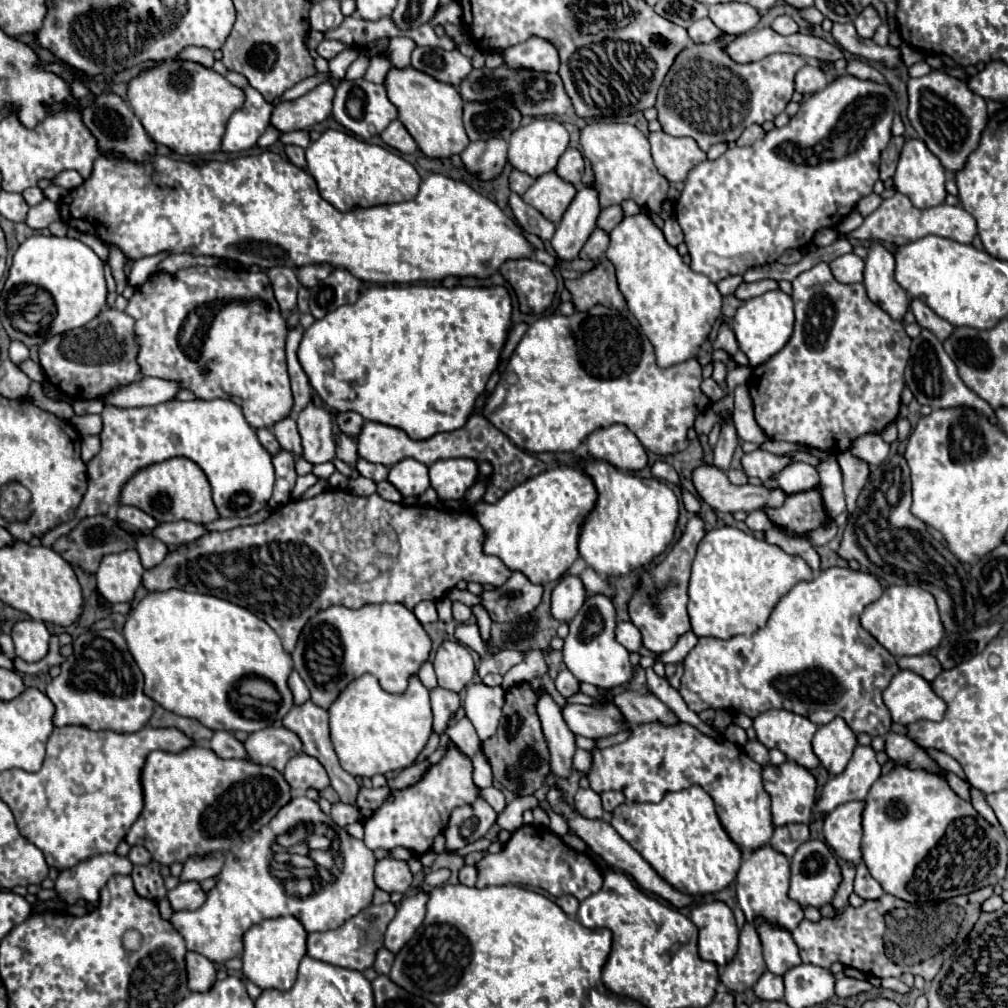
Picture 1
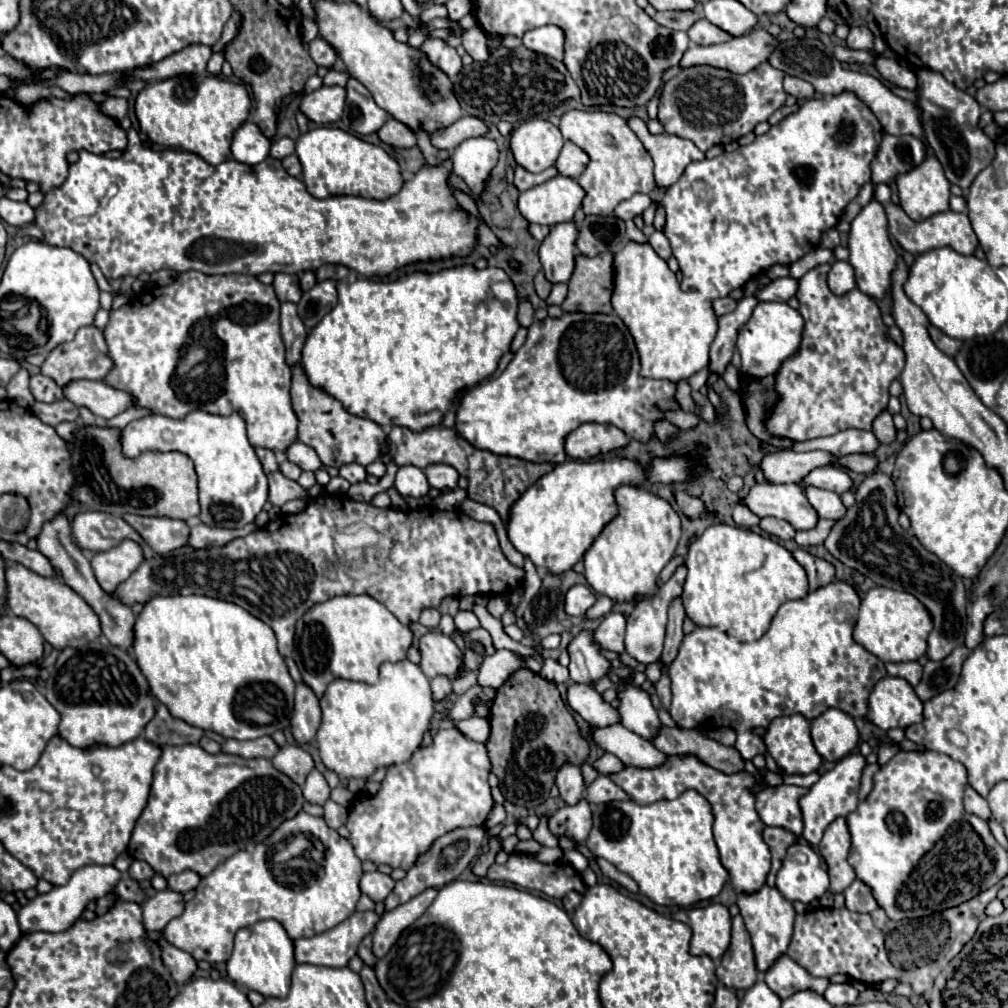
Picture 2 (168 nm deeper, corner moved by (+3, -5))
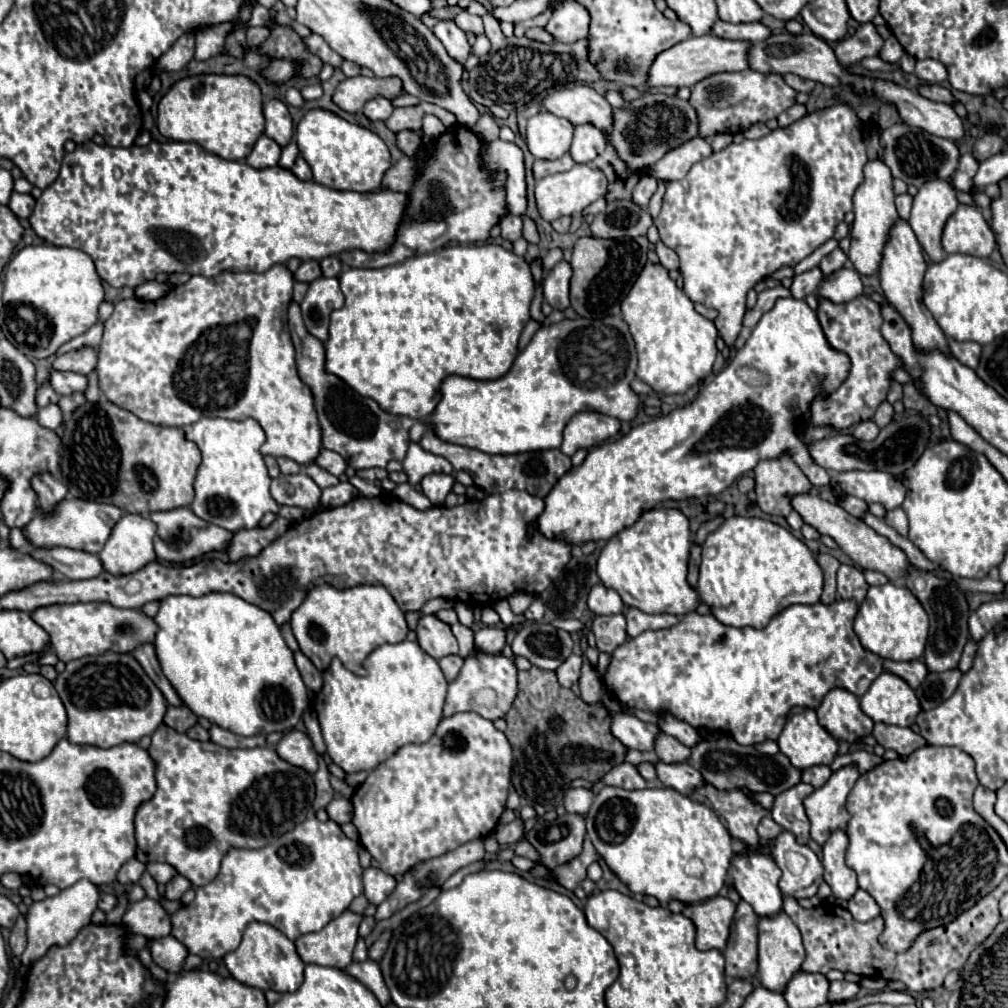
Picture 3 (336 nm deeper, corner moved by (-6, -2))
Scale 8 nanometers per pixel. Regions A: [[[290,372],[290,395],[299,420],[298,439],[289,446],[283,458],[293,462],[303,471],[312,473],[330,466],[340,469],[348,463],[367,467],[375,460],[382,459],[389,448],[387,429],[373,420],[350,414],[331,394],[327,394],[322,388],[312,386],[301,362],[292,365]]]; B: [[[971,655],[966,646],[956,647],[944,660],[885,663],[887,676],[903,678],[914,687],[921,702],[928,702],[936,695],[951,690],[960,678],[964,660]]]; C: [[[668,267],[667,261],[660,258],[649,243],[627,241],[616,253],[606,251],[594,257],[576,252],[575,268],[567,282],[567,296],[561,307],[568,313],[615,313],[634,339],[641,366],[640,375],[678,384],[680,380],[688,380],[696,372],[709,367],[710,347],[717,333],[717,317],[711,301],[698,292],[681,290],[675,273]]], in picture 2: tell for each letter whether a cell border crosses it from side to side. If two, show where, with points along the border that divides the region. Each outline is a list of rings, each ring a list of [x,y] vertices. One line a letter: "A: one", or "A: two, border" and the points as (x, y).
A: two, border (297, 440), (309, 445), (323, 466)
B: two, border (922, 662), (921, 677), (913, 686)
C: two, border (615, 253), (612, 263), (614, 282), (610, 298), (613, 312)

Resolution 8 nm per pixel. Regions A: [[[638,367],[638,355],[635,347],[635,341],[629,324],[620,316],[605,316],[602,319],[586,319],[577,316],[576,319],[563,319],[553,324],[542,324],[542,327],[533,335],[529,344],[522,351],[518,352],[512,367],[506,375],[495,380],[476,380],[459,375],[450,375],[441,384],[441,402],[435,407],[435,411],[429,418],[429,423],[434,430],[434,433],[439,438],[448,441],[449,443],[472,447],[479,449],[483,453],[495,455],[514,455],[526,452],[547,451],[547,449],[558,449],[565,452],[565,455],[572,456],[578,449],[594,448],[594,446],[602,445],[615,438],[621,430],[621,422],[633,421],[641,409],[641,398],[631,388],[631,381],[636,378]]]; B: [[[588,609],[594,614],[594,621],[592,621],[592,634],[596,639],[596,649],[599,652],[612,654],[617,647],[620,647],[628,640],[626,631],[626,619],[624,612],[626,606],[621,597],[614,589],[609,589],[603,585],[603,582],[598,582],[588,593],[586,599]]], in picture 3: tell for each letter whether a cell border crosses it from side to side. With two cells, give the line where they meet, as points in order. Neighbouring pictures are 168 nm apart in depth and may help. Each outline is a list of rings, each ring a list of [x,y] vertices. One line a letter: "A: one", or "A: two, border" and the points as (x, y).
A: two, border (620, 422), (616, 418), (602, 412), (592, 410), (577, 412), (563, 427), (560, 447)
B: two, border (622, 613), (598, 614), (594, 616)

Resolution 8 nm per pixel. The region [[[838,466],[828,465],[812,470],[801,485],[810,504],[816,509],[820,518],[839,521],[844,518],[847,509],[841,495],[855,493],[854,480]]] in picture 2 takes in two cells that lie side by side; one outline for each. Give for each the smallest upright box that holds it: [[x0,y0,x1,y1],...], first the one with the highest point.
[[801,465,855,495],[805,487,847,522]]

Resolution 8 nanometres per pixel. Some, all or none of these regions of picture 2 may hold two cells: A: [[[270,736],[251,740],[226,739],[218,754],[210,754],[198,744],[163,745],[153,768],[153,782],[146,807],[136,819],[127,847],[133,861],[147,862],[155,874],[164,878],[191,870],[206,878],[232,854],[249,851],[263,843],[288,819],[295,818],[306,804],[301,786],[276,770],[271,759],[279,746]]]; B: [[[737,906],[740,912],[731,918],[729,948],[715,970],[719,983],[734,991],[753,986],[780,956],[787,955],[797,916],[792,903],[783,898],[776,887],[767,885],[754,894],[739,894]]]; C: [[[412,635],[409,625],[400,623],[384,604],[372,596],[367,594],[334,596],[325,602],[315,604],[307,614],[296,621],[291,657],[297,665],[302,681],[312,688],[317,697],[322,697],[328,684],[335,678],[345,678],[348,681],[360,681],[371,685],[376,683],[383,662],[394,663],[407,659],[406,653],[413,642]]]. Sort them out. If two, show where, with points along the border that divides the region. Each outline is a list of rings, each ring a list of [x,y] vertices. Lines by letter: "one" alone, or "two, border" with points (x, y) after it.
A: two, border (221, 751), (241, 755), (246, 758), (266, 757), (270, 759)
B: two, border (740, 913), (744, 927), (749, 934), (755, 968), (760, 976)
C: one

